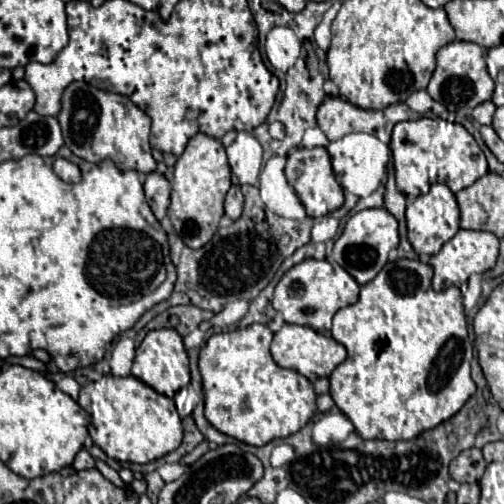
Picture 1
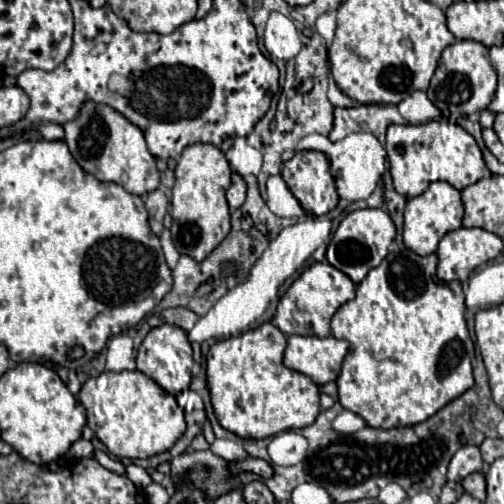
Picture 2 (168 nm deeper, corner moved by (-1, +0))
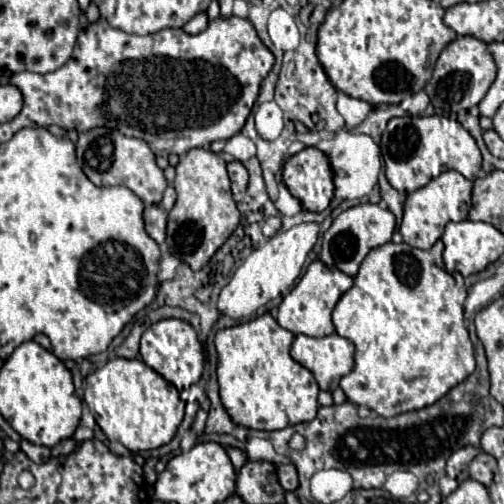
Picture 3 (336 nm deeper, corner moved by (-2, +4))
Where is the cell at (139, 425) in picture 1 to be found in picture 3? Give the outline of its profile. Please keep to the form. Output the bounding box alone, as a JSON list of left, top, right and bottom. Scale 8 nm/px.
[83,358,185,452]

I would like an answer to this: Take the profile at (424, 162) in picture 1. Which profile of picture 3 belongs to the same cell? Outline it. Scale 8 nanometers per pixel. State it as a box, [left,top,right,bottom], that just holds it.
[381,116,481,192]

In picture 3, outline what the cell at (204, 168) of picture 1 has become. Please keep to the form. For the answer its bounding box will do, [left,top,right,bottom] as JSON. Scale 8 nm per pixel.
[167,148,239,270]

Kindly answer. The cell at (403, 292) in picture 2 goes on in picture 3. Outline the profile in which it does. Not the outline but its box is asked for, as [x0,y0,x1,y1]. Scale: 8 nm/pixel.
[333,242,475,418]

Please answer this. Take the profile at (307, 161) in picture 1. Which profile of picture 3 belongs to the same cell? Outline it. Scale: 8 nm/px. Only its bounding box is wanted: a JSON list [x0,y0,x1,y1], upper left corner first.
[283,146,335,212]

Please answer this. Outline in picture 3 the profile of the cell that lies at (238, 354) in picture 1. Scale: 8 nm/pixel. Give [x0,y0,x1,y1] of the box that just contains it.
[215,314,319,430]

